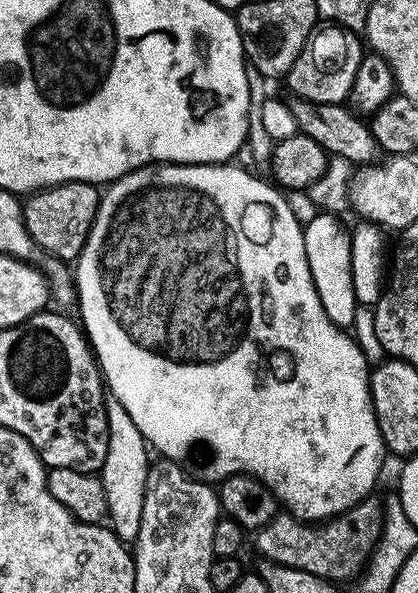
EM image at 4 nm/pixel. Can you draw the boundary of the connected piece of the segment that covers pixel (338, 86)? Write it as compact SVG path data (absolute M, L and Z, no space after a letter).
M324 22L305 41L297 61L287 70L285 82L292 96L314 103L343 103L350 96L365 54L360 36L339 23Z

